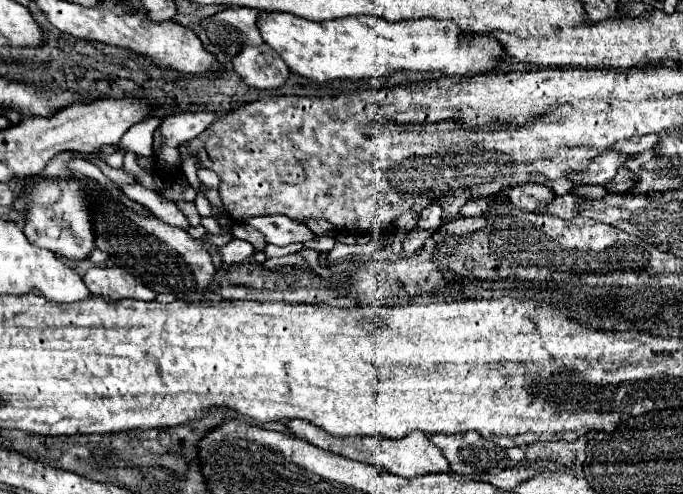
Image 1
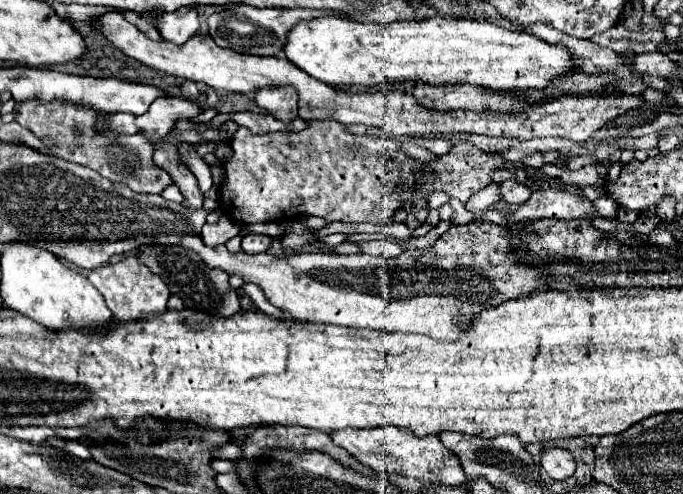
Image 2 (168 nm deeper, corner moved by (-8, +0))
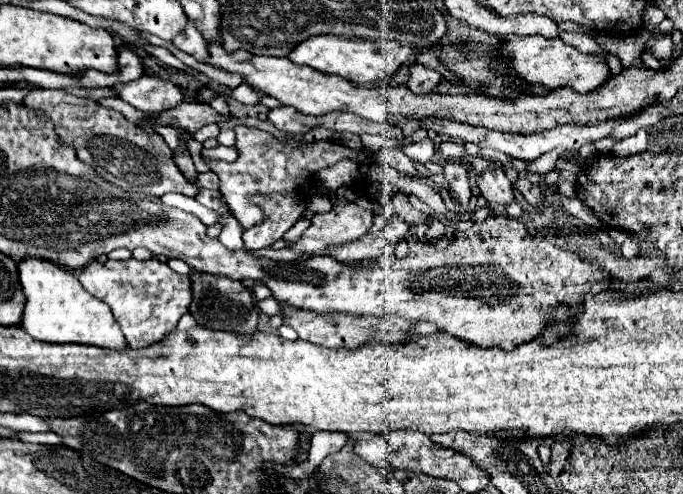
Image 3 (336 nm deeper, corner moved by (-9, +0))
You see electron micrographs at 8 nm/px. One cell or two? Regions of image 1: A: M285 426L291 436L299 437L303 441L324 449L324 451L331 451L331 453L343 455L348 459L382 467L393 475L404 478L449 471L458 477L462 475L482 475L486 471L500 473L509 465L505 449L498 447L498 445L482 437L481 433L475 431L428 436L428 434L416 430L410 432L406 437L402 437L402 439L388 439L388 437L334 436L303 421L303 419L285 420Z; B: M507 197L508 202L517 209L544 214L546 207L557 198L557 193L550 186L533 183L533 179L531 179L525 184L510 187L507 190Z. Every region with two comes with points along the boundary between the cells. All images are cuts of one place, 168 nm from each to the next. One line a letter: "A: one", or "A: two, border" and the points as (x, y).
A: two, border (429, 436), (427, 438), (442, 453), (447, 460), (450, 470)
B: one

